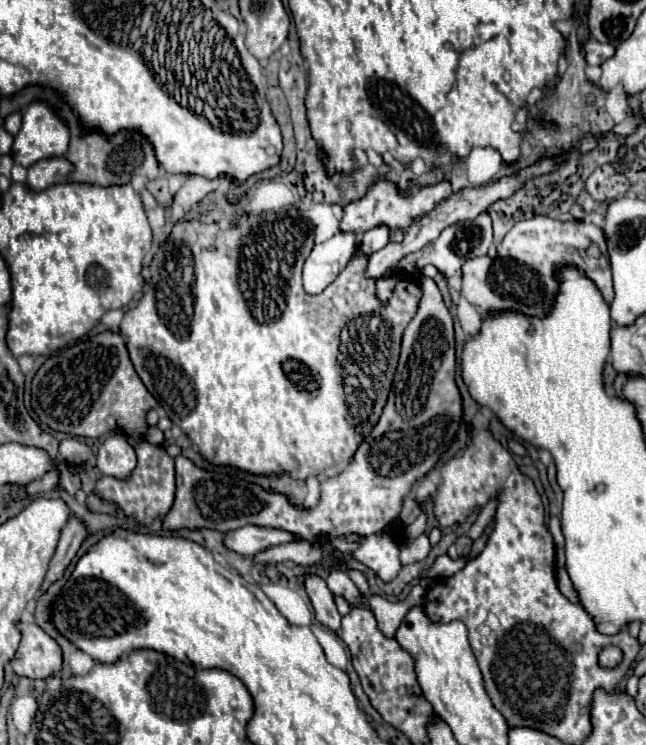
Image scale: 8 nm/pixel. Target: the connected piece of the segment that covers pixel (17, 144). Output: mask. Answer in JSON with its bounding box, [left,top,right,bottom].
[12,102,68,168]

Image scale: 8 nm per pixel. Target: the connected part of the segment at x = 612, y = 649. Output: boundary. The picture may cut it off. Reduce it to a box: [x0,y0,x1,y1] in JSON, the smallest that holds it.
[598,646,622,668]

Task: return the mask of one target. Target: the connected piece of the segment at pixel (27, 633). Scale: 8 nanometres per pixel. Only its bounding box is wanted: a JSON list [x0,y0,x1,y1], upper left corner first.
[12,622,62,678]

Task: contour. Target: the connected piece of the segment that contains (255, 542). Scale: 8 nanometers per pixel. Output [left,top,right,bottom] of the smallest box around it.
[224,526,294,556]

